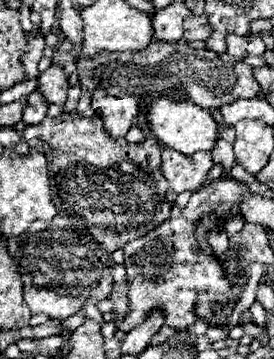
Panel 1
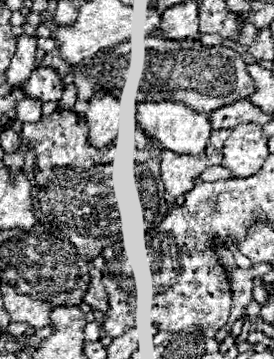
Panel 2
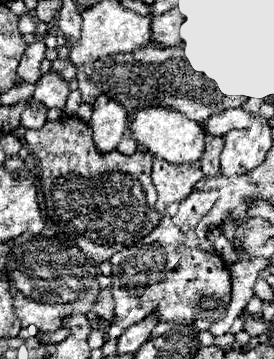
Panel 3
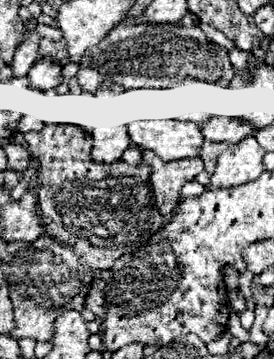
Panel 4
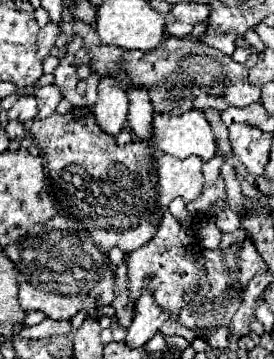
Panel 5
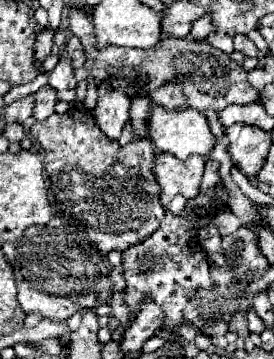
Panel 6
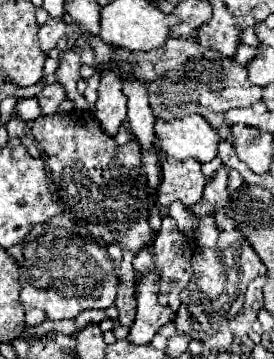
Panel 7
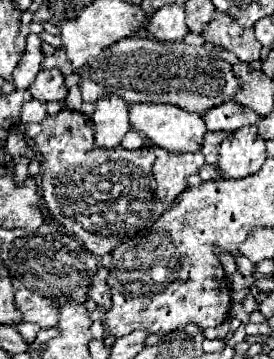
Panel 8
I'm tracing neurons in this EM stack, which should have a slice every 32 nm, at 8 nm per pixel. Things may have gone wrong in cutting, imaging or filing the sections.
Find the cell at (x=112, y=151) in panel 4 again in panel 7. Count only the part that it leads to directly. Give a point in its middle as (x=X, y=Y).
(x=111, y=110)

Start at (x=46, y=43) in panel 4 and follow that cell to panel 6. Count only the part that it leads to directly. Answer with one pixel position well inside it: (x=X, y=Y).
(x=74, y=51)

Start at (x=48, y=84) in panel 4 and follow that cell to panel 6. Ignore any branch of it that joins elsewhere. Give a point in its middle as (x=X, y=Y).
(x=62, y=80)

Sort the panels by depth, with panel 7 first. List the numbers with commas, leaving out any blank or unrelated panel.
7, 5, 6, 1, 3, 2, 8, 4

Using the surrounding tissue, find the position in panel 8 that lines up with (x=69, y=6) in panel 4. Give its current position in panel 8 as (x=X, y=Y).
(x=69, y=19)

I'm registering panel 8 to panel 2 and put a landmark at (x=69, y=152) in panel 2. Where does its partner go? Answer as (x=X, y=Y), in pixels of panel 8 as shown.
(x=77, y=151)

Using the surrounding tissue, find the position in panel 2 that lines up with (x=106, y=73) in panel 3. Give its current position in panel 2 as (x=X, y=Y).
(x=105, y=66)

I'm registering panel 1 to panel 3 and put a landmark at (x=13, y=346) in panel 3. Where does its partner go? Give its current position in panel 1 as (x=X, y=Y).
(x=23, y=336)

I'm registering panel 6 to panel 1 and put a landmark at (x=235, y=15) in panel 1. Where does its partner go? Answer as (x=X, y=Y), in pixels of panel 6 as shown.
(x=241, y=12)

